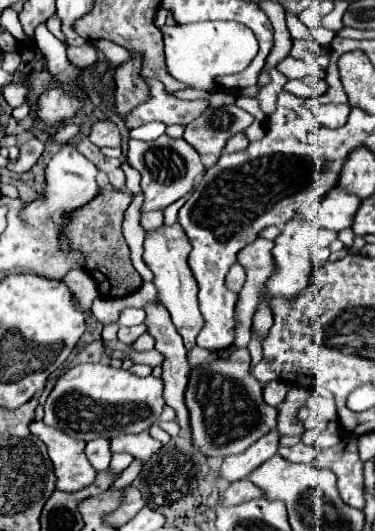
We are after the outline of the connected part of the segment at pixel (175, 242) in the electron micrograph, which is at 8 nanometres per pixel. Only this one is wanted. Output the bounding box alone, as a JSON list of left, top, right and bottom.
[144,223,202,349]

